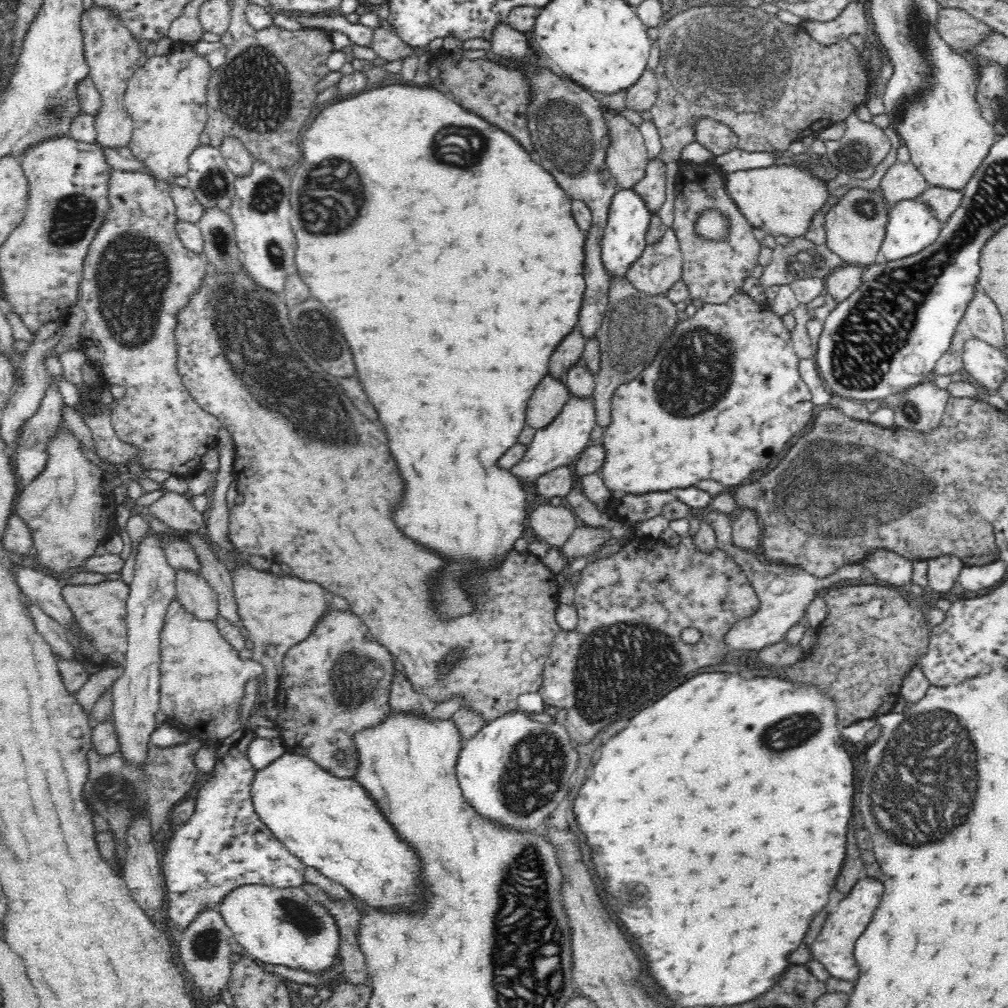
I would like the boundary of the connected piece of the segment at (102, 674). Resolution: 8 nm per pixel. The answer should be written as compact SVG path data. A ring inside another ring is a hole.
M122 666L109 669L100 668L98 671L90 673L87 681L71 695L90 714L90 710L92 710L100 696L114 684L114 680L120 678L123 672L124 667Z

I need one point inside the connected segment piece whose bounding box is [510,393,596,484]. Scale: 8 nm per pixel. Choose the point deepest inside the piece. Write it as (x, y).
(560, 442)

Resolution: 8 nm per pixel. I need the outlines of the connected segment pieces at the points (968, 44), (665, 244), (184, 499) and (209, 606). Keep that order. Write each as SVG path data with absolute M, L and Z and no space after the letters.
M944 7L938 15L938 33L952 49L964 55L976 70L982 70L984 59L979 54L979 47L992 36L998 34L990 25L974 18L960 7Z
M667 228L656 244L647 244L646 248L633 260L630 268L623 274L628 282L641 292L652 296L666 295L667 290L679 280L683 265L681 250L674 229Z
M168 490L149 506L139 506L138 512L144 516L144 520L150 523L152 519L158 519L171 529L176 529L179 534L197 532L207 526L202 512L196 512L190 501L189 495Z
M175 568L175 571L176 598L190 614L199 619L215 620L218 605L213 588L194 570Z

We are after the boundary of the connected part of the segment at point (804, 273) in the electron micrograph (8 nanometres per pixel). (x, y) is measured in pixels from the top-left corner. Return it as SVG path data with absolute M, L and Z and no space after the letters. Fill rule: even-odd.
M805 235L789 237L786 244L777 245L773 249L773 257L770 263L764 267L762 276L758 279L758 286L770 288L770 286L790 285L794 280L802 278L818 277L825 279L832 270L845 263L837 254L834 254L826 245L816 244L808 240Z

